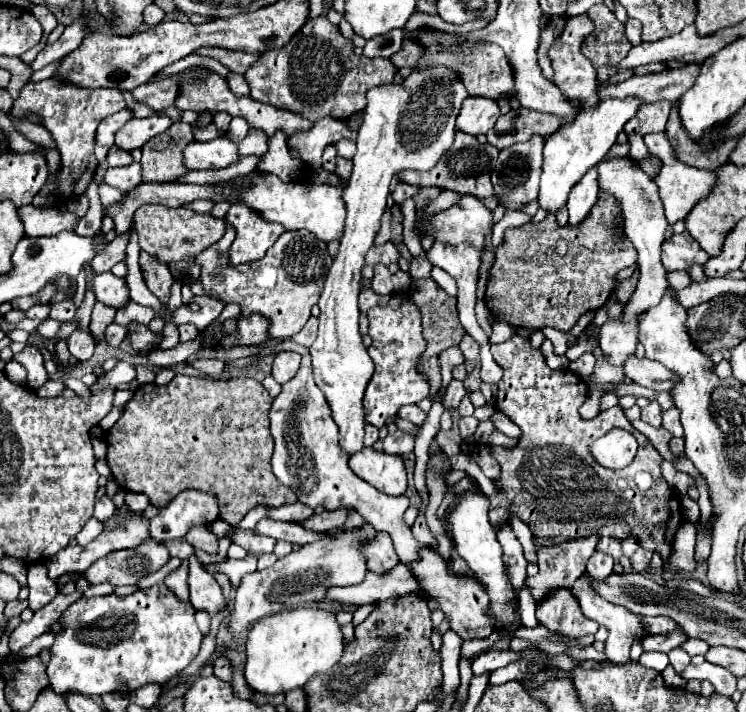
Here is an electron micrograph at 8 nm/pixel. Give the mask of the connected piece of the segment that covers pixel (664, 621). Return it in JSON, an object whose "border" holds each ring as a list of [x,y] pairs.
{"border":[[[648,616],[648,632],[650,634],[662,634],[662,632],[670,632],[670,630],[682,630],[682,628],[680,628],[680,624],[676,624],[670,618],[664,616],[650,618]]]}

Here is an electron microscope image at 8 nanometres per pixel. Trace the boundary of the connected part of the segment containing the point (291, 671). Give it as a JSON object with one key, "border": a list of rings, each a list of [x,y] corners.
{"border":[[[294,608],[294,610],[284,610],[272,616],[262,618],[256,622],[246,640],[246,668],[244,676],[246,682],[252,690],[264,692],[264,694],[278,694],[278,692],[288,692],[292,688],[304,686],[312,676],[316,674],[326,674],[344,654],[344,634],[340,624],[336,622],[336,614],[328,612],[324,608]]]}

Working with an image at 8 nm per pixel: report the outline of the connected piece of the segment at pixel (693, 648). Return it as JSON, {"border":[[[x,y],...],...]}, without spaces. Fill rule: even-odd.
{"border":[[[686,638],[686,642],[682,642],[680,648],[686,650],[690,656],[696,656],[696,654],[706,654],[710,646],[704,644],[700,638]]]}

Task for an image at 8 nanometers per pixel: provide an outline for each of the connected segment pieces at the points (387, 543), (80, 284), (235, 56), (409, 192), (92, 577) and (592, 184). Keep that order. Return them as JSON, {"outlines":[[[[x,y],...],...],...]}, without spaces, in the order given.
{"outlines":[[[[376,532],[374,538],[360,542],[360,552],[366,558],[368,570],[376,574],[384,574],[384,570],[390,570],[398,564],[398,556],[392,546],[392,538],[384,532]]],[[[83,268],[80,271],[80,274],[77,276],[76,278],[77,280],[77,290],[76,290],[76,294],[73,297],[73,301],[74,301],[74,305],[76,308],[79,307],[79,305],[81,304],[82,300],[84,299],[84,295],[85,295],[85,291],[86,291],[86,277],[84,274],[84,270]]],[[[204,46],[200,48],[196,54],[202,56],[210,56],[216,58],[218,62],[222,62],[224,66],[228,66],[232,72],[236,74],[244,74],[248,70],[248,66],[252,66],[252,62],[256,62],[258,54],[244,54],[244,52],[230,52],[224,48],[212,48],[212,46]]],[[[398,184],[396,188],[394,188],[394,192],[392,192],[392,198],[394,198],[394,202],[404,202],[404,200],[408,200],[408,198],[414,198],[418,194],[418,188],[416,186],[410,186],[410,184]]],[[[148,540],[144,542],[144,546],[118,550],[96,560],[96,564],[92,564],[84,572],[84,576],[90,584],[102,584],[102,582],[108,582],[112,586],[138,584],[138,580],[162,568],[168,562],[168,558],[170,554],[164,548],[164,544]]],[[[596,168],[588,170],[584,178],[572,188],[572,194],[568,198],[568,212],[570,212],[570,224],[580,224],[592,210],[592,206],[598,200],[598,182],[596,182]]]]}

